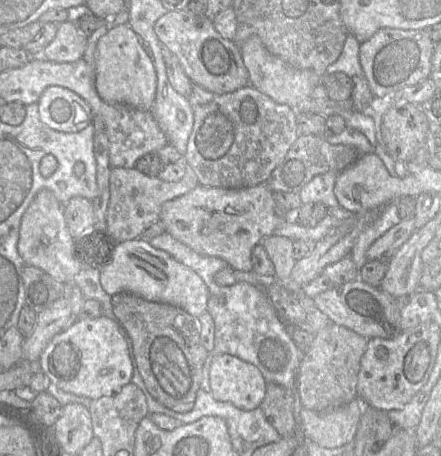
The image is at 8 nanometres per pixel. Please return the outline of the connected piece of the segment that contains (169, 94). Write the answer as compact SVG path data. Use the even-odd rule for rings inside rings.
M163 72L164 89L162 94L155 95L150 112L163 131L169 144L172 144L183 156L194 124L194 112L187 97L176 91ZM182 110L186 120L180 121L177 112Z

